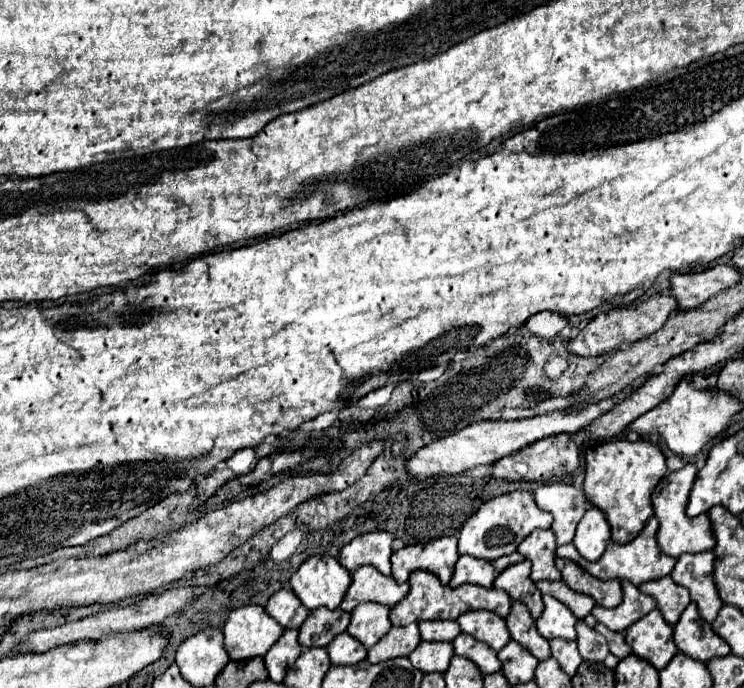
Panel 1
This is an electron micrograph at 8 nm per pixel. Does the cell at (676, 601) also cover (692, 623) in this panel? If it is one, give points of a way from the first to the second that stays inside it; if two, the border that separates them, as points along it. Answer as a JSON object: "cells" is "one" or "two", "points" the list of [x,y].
{"cells":"two","points":[[674,626],[676,626],[676,623],[678,623],[678,621],[680,620],[682,613],[686,610],[686,607],[688,607],[688,605],[691,602]]}

